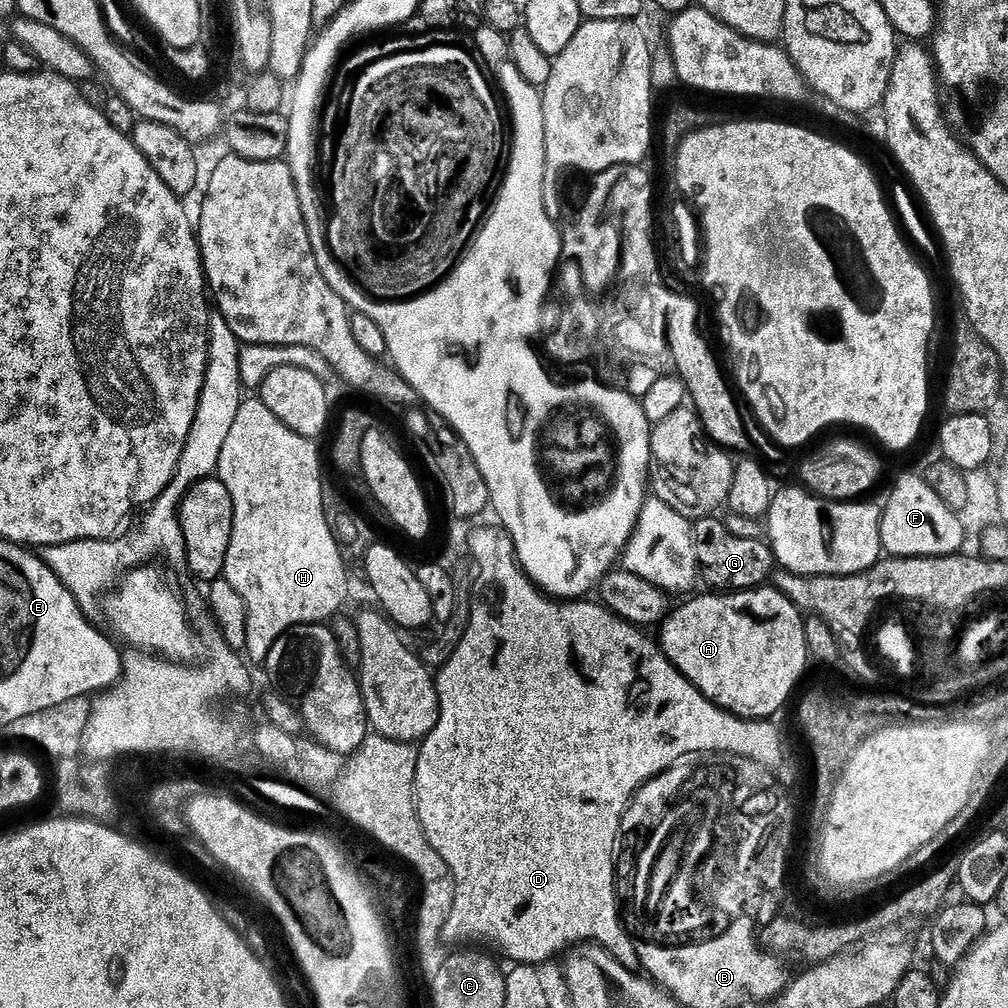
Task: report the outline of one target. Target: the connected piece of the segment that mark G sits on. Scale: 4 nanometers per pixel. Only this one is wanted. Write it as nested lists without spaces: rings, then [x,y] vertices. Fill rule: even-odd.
[[[723,519],[716,520],[713,524],[708,524],[700,533],[694,536],[694,553],[699,564],[698,572],[704,575],[704,580],[712,590],[747,590],[758,588],[765,583],[764,580],[773,573],[774,557],[771,547],[763,539],[751,540],[750,538],[735,537],[727,528]]]

